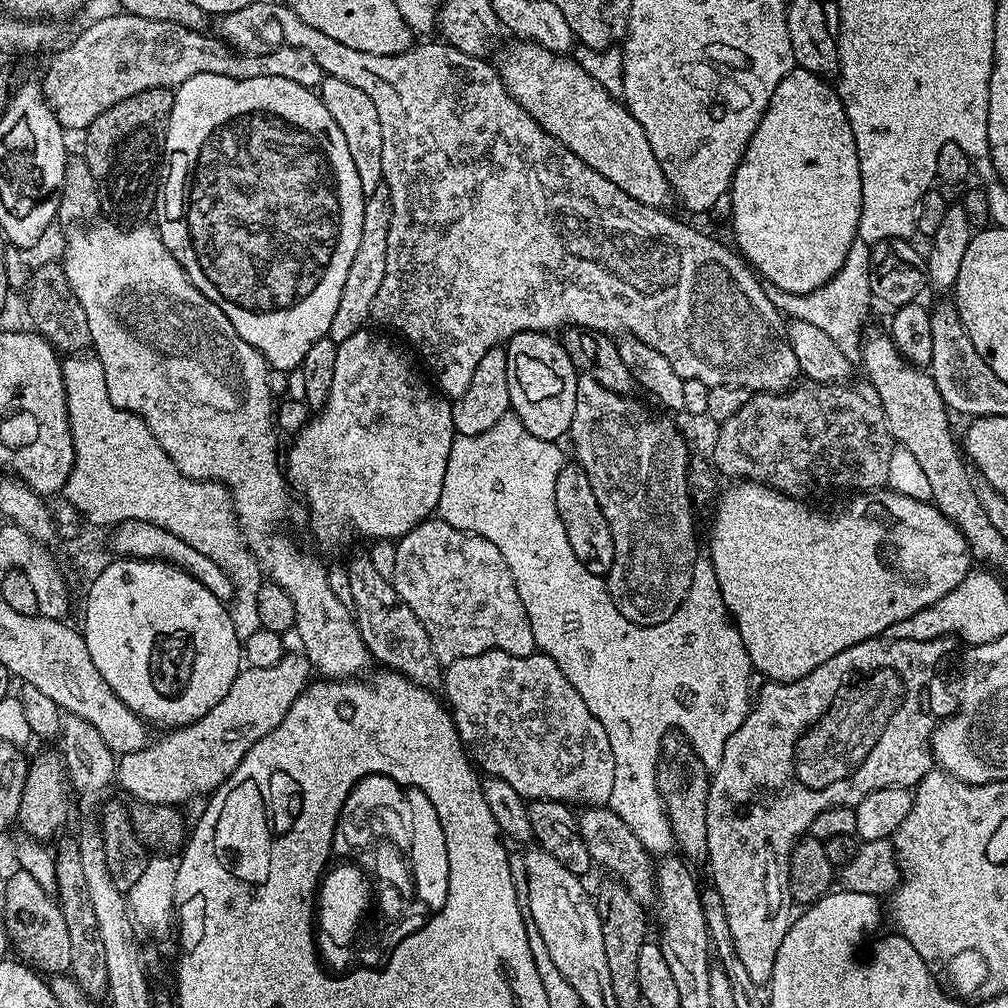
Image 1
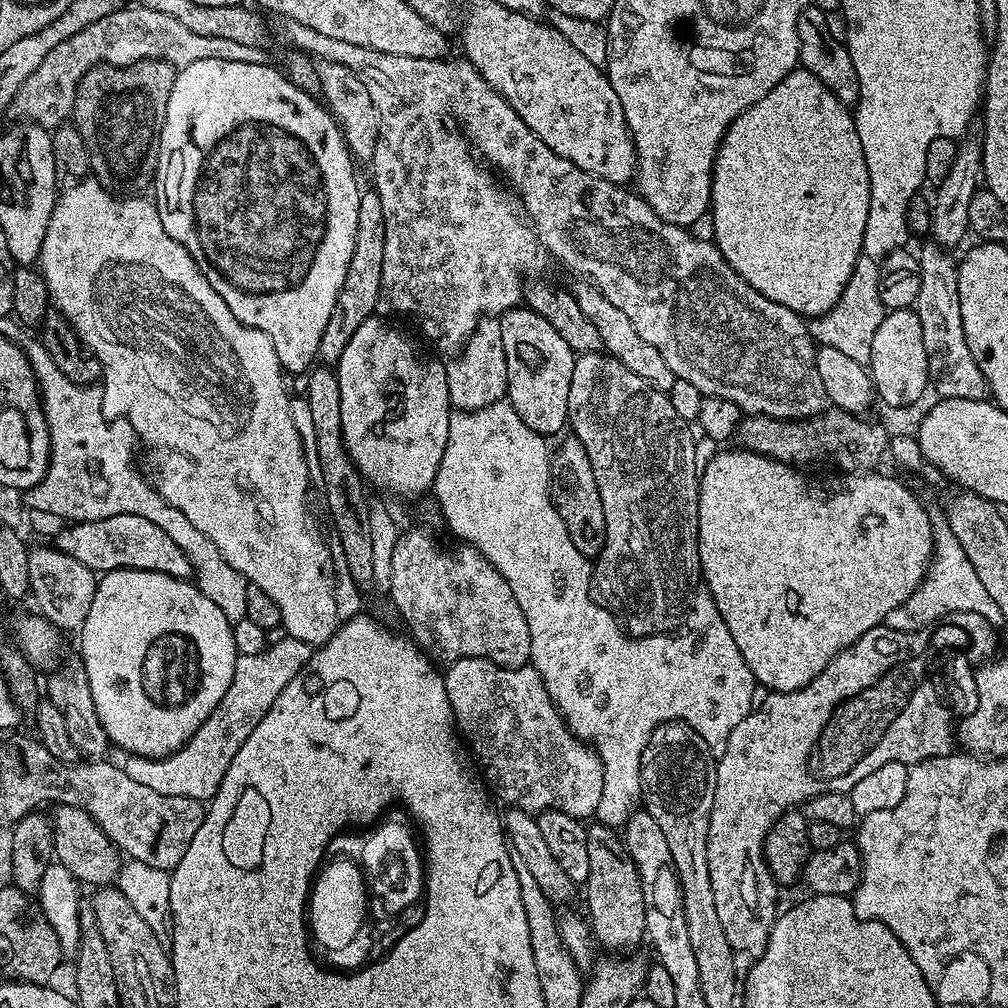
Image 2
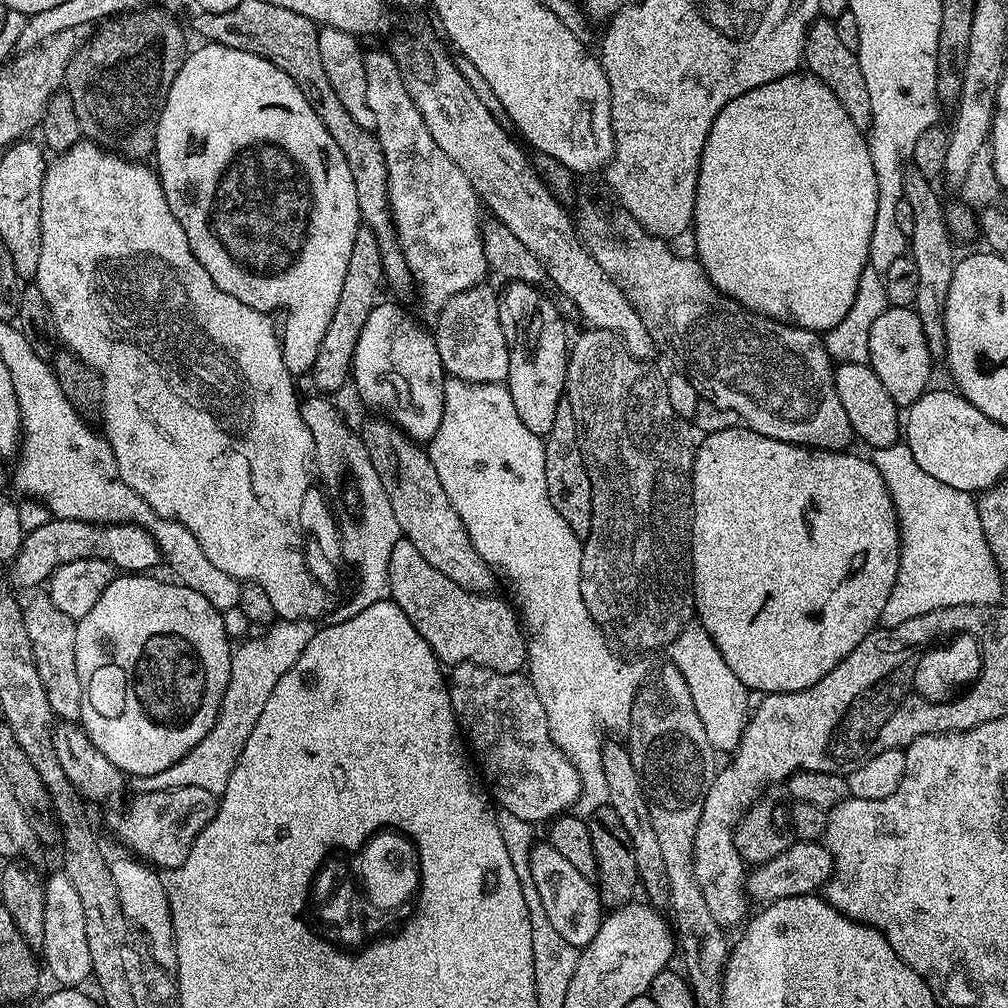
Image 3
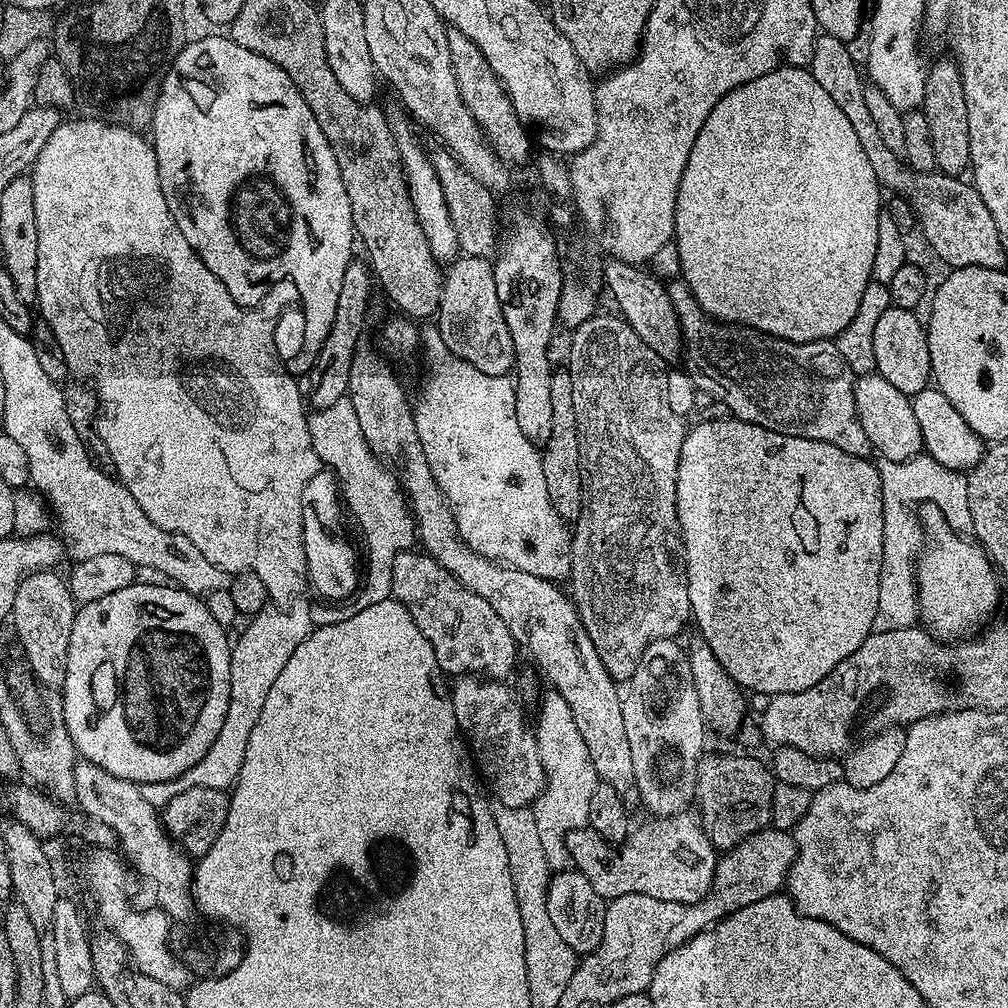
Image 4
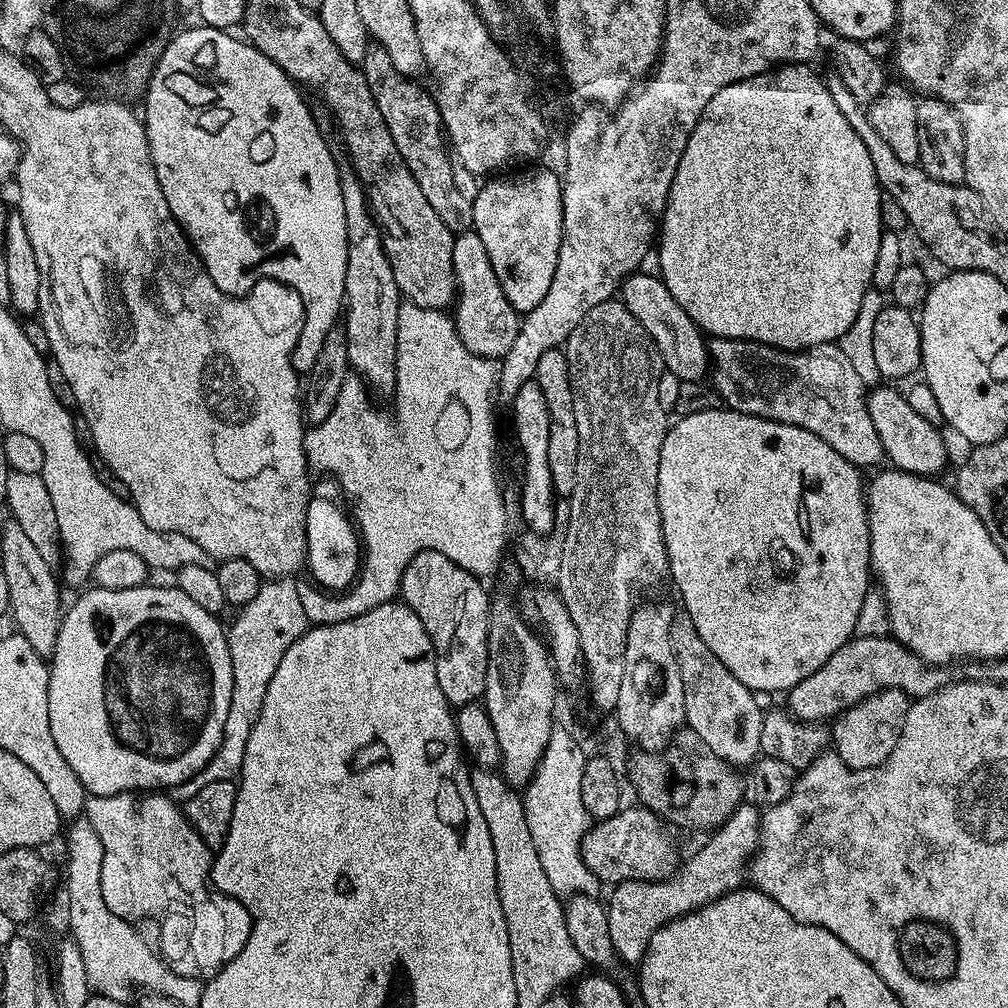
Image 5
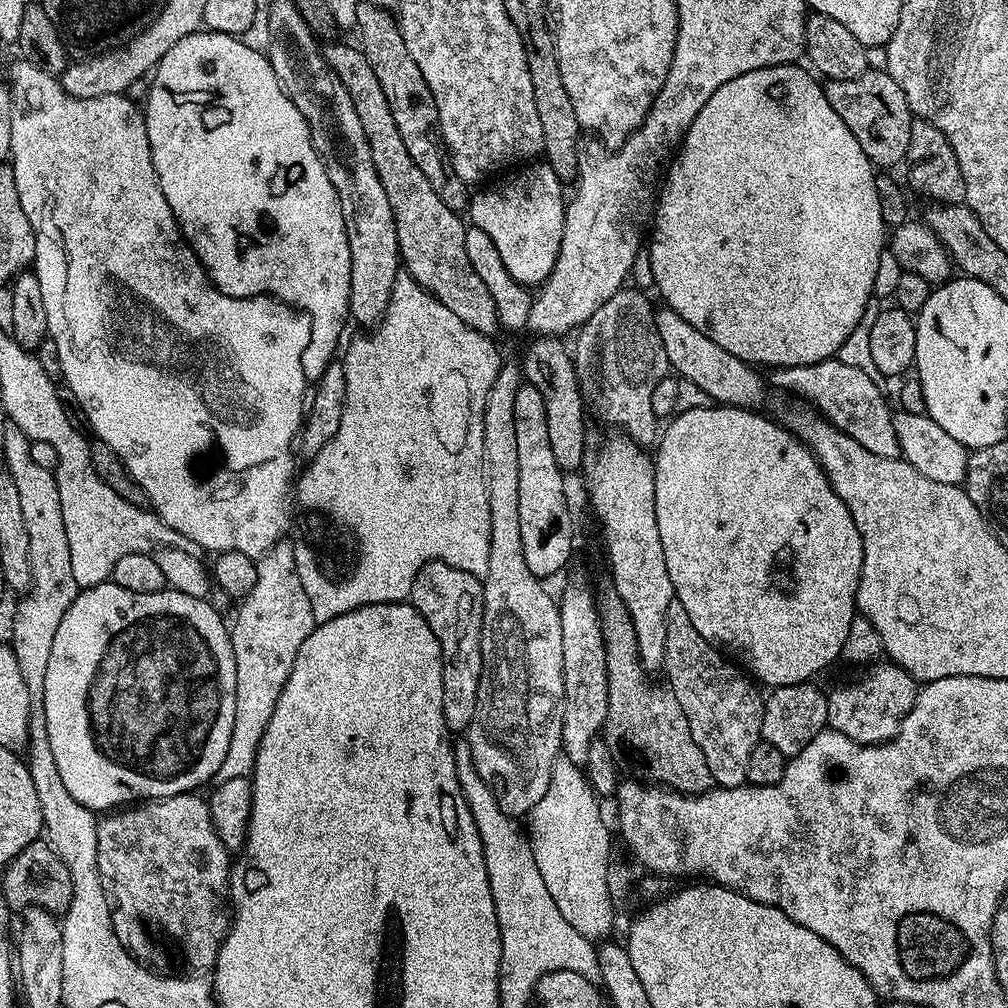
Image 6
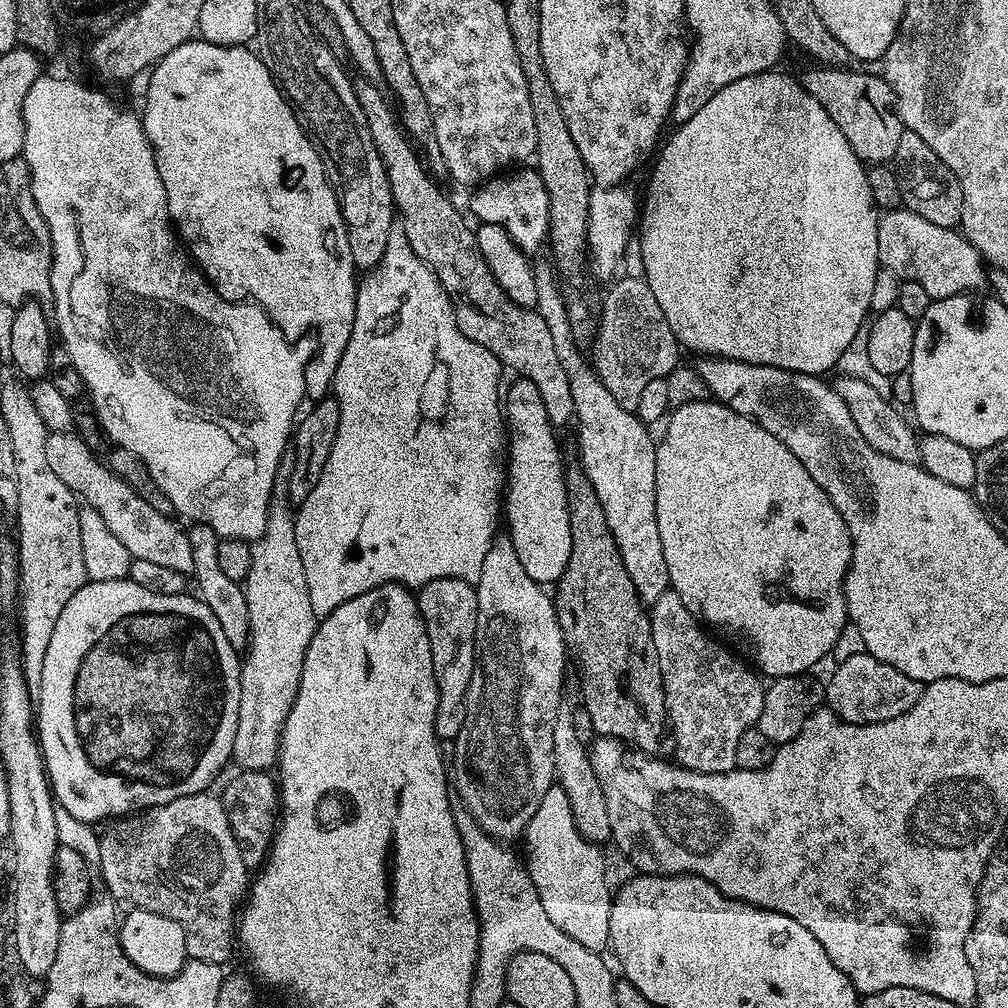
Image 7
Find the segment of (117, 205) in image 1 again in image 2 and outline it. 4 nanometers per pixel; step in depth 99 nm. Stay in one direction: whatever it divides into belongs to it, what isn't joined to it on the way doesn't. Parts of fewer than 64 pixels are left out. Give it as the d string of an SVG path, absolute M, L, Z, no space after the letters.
M139 60L137 64L127 64L125 68L117 68L115 64L97 64L95 68L89 70L82 78L82 82L76 91L74 98L74 106L72 107L71 123L76 125L78 134L82 134L82 142L86 142L86 150L88 151L88 167L91 175L99 180L105 186L113 186L112 184L121 184L122 187L128 188L124 190L144 190L148 183L153 183L154 177L158 172L158 160L154 155L154 149L157 147L160 131L164 125L166 118L166 106L170 102L170 90L176 81L177 68L172 64L168 64L165 60Z

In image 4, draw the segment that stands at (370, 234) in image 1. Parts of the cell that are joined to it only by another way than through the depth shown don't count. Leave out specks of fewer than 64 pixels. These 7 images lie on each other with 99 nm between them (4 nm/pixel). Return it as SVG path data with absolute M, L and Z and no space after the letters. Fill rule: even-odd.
M353 258L342 274L342 287L338 293L338 307L334 314L334 326L318 350L312 371L307 373L306 400L313 409L329 408L334 402L345 399L350 386L350 362L354 362L356 349L361 347L360 335L364 332L364 322L368 318L368 302L374 290L374 277L369 265L363 259ZM361 260L361 261L360 261ZM313 404L313 405L312 405Z

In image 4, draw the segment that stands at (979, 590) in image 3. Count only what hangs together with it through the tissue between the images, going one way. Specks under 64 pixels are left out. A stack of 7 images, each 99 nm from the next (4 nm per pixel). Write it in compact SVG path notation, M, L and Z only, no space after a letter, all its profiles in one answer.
M926 454L912 456L902 463L881 457L876 463L879 472L879 482L882 484L883 500L883 558L878 584L878 609L874 614L873 631L885 633L887 631L902 630L913 627L919 617L919 604L916 594L915 559L923 548L925 535L923 525L914 518L912 508L919 506L933 506L939 509L947 524L961 534L969 533L973 526L973 518L969 506L969 484L967 475L959 469L942 466Z

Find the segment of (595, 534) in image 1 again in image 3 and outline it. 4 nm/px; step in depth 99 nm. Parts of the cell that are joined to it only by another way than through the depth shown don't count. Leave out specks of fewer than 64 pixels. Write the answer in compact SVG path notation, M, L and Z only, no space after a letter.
M567 398L558 402L558 410L554 413L554 426L550 426L550 434L543 437L543 441L546 450L546 490L550 502L554 510L562 514L562 522L566 522L566 526L570 526L576 536L588 536L592 525L590 474L586 474L580 449L580 431Z

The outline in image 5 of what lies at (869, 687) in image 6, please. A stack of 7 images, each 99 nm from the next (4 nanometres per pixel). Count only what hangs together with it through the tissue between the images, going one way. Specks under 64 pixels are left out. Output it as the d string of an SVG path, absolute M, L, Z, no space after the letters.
M884 688L835 717L830 724L830 740L834 751L846 762L846 766L852 769L873 768L881 764L898 746L909 703L910 698L905 692Z

